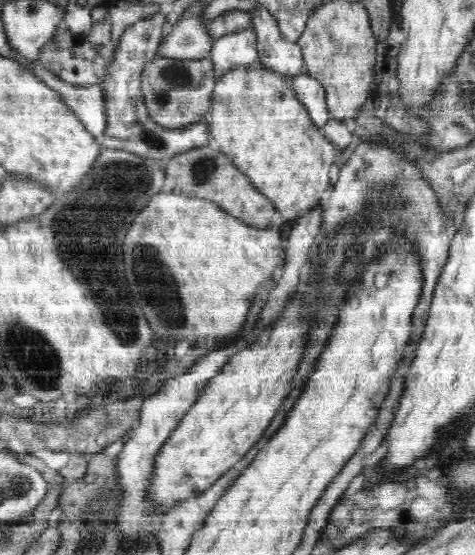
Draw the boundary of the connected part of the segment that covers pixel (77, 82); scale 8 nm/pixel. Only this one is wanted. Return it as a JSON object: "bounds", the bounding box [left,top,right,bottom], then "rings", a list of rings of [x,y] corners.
{"bounds":[38,25,109,86],"rings":[[[63,25],[59,26],[51,40],[41,48],[38,62],[59,80],[71,86],[101,85],[109,67],[109,63],[101,57],[97,48],[93,47],[85,36],[73,35],[72,31]]]}

